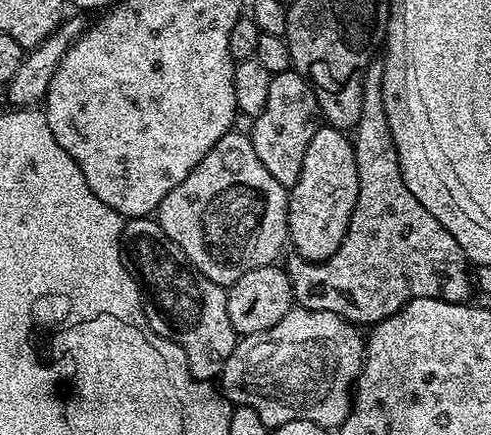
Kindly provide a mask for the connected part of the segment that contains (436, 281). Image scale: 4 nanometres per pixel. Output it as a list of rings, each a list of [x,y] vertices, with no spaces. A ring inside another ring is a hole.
[[[374,61],[364,70],[362,105],[360,106],[360,116],[354,128],[354,146],[356,148],[356,164],[358,165],[358,201],[354,205],[354,213],[350,217],[348,232],[342,241],[342,245],[332,256],[322,260],[321,263],[310,263],[295,253],[289,254],[288,263],[286,262],[286,270],[290,277],[290,285],[292,286],[292,297],[299,306],[310,309],[311,311],[334,313],[338,317],[347,319],[349,323],[357,325],[363,325],[363,323],[368,323],[367,325],[378,324],[386,317],[398,313],[411,299],[441,299],[442,301],[450,301],[451,303],[467,303],[473,298],[471,296],[472,291],[474,295],[474,275],[470,270],[470,261],[464,256],[464,251],[458,245],[458,241],[454,241],[454,237],[450,237],[450,233],[446,233],[446,229],[442,229],[438,217],[434,217],[434,213],[430,213],[430,209],[426,209],[421,205],[418,197],[414,197],[414,193],[410,193],[410,189],[406,189],[406,181],[400,172],[400,162],[398,161],[398,153],[394,145],[394,137],[390,133],[390,121],[386,121],[386,105],[384,104],[382,89],[380,88],[383,80],[383,62]]]

